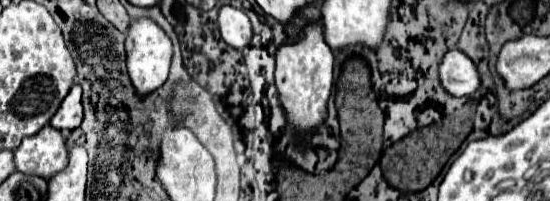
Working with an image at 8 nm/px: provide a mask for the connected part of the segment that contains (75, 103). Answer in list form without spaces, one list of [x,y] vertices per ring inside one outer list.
[[[73,85],[73,89],[69,91],[69,95],[65,97],[65,101],[61,103],[61,109],[53,115],[51,125],[63,133],[71,133],[73,129],[77,129],[83,121],[83,113],[81,113],[81,87]]]

